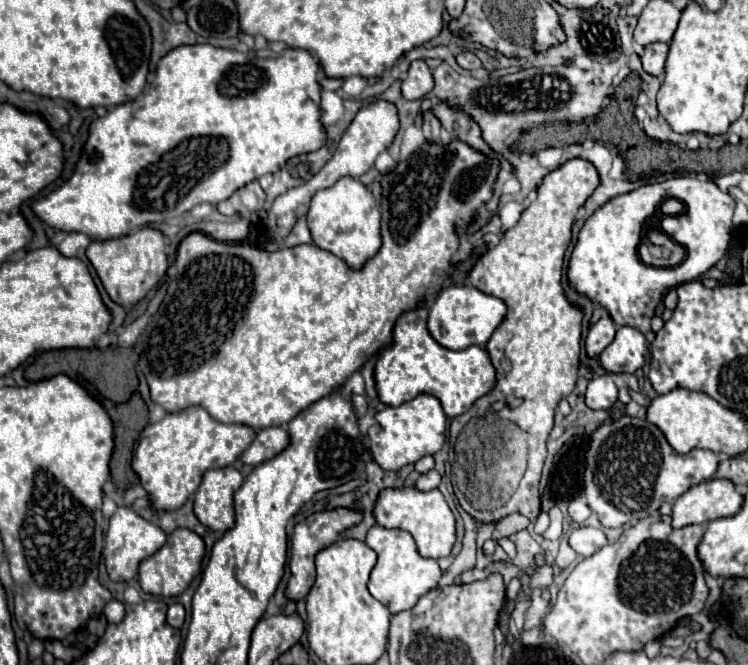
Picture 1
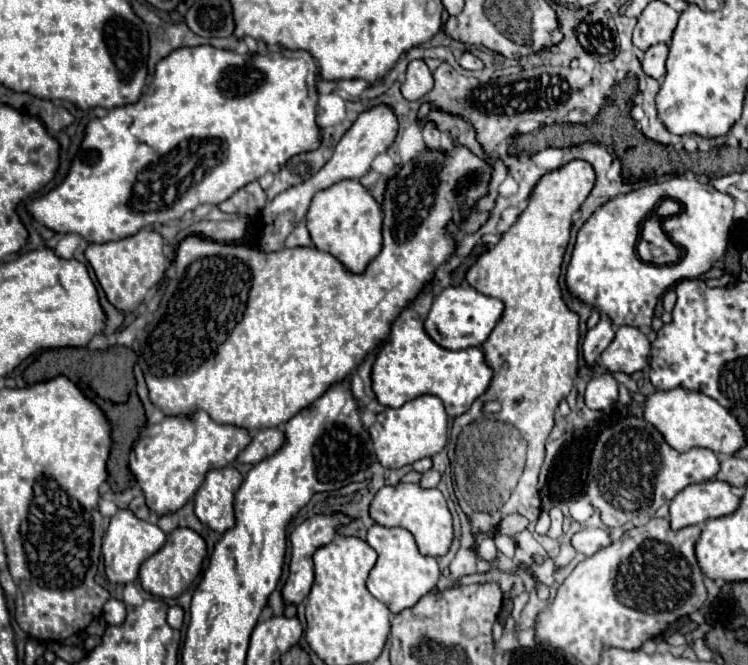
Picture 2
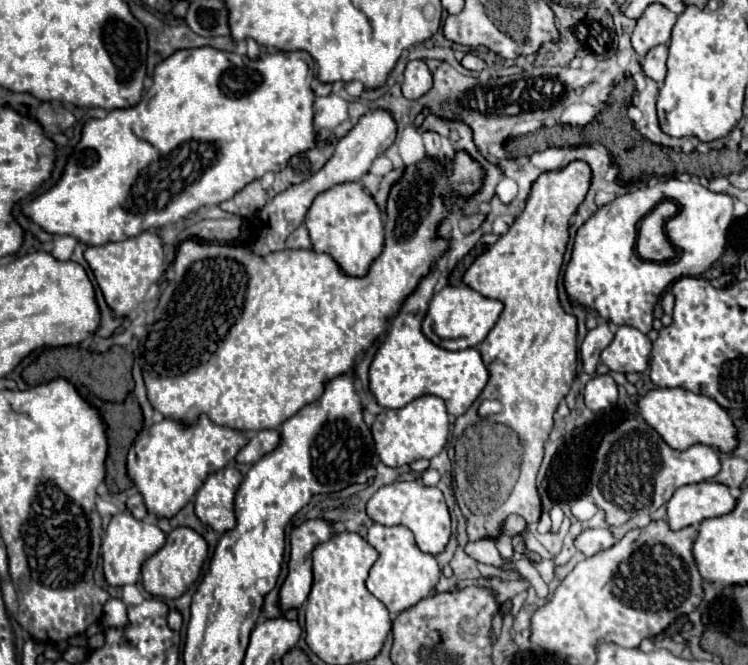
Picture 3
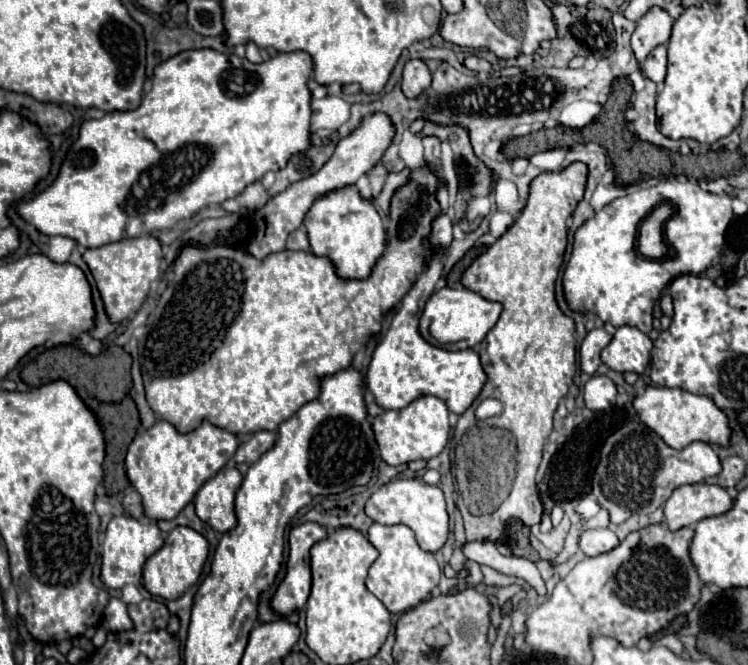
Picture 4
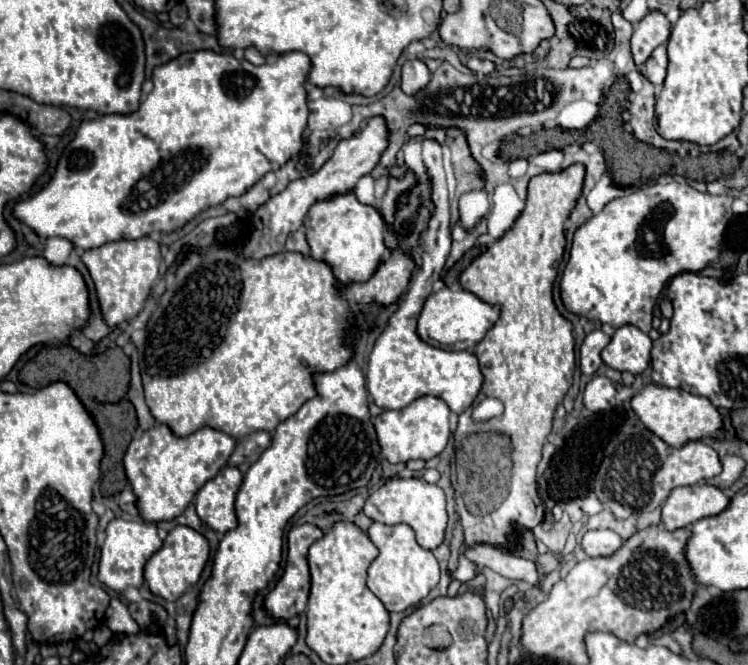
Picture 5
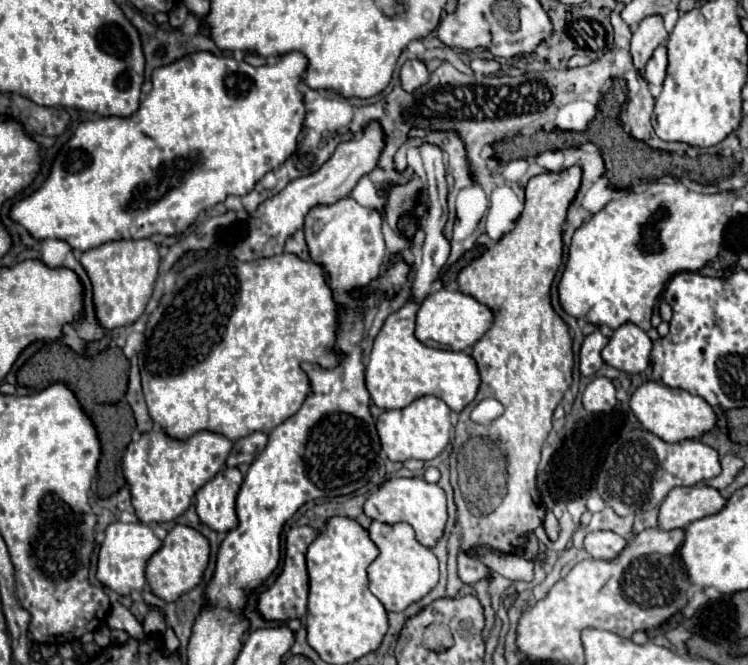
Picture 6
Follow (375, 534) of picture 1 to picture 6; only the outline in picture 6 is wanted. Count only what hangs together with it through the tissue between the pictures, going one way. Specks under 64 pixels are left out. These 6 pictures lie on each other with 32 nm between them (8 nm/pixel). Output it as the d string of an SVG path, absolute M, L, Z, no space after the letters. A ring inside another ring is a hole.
M374 520L368 534L380 550L378 558L368 568L368 586L388 612L404 612L410 604L420 602L438 584L438 560L430 548L424 548L414 538L410 524L390 526Z

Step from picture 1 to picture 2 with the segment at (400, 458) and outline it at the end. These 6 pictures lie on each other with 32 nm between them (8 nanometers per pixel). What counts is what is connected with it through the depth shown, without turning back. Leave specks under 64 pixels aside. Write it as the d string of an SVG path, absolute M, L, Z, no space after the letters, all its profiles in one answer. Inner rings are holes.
M430 394L418 396L400 408L386 408L376 416L376 424L368 428L374 454L384 468L402 468L414 464L420 458L434 456L446 446L448 438L448 416L444 412L442 400Z

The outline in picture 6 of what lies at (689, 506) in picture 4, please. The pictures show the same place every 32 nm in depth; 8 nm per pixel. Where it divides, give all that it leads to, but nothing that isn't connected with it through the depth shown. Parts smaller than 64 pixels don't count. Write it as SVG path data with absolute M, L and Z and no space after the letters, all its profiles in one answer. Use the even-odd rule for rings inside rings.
M696 484L688 488L674 488L660 506L658 524L664 530L686 528L704 516L718 514L724 506L726 498L712 486Z

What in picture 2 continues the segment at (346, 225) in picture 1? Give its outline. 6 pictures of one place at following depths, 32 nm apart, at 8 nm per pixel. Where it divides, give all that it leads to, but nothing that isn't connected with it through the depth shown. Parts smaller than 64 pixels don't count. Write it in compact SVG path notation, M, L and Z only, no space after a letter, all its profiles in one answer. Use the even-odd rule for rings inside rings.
M340 180L332 188L318 192L312 198L306 214L306 224L312 242L318 250L336 256L350 272L364 272L366 264L382 248L382 212L374 196L358 180Z

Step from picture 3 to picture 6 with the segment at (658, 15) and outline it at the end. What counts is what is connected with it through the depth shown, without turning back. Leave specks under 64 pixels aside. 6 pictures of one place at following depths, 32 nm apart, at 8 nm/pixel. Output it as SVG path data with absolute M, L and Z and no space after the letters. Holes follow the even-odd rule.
M658 14L646 16L638 28L632 34L632 58L634 58L634 66L640 70L646 66L648 58L652 56L652 52L664 44L668 40L668 30L664 26L664 18Z

